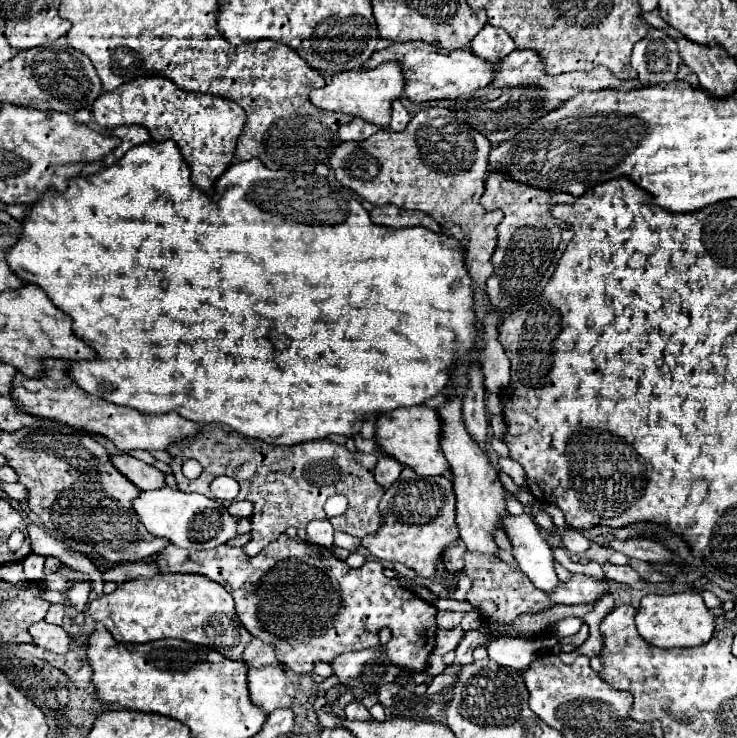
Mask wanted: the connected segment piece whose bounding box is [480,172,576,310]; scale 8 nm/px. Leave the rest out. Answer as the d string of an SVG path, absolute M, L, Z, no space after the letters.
M492 172L486 178L486 192L480 198L484 210L502 210L504 220L498 224L498 246L492 256L494 274L488 278L488 298L498 310L508 310L522 306L536 294L538 282L544 278L544 272L552 264L554 252L560 244L560 232L566 228L562 220L556 220L550 214L552 204L572 204L574 196L532 188L508 180L502 172Z

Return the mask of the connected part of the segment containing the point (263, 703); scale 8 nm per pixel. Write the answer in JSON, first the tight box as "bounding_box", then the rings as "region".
{"bounding_box":[248,666,296,714],"region":[[[282,666],[248,668],[248,692],[250,700],[264,712],[270,714],[276,708],[290,708],[296,686]]]}

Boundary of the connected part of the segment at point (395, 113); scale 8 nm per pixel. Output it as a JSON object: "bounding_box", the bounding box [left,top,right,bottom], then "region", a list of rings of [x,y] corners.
{"bounding_box":[390,100,410,132],"region":[[[396,100],[394,106],[392,106],[392,124],[390,124],[390,130],[402,132],[408,122],[410,122],[410,114],[408,114],[406,108],[402,106],[402,102]]]}

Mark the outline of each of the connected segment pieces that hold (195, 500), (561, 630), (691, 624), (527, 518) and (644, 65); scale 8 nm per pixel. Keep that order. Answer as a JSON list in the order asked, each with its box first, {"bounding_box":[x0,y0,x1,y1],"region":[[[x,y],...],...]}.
[{"bounding_box":[132,486,238,550],"region":[[[162,486],[156,490],[140,492],[134,498],[132,508],[154,538],[166,538],[170,544],[180,548],[210,550],[220,544],[226,544],[230,538],[236,536],[238,520],[232,518],[222,504],[202,494],[184,494],[176,488]]]},{"bounding_box":[554,618,580,638],"region":[[[564,618],[554,626],[554,636],[564,638],[576,634],[578,630],[580,630],[580,618]]]},{"bounding_box":[636,592,716,648],"region":[[[682,592],[670,596],[650,594],[644,596],[636,614],[636,630],[638,634],[652,646],[660,648],[686,648],[706,644],[714,634],[716,622],[714,614],[704,606],[704,600],[698,592]]]},{"bounding_box":[502,514,558,592],"region":[[[508,514],[508,518],[504,518],[502,530],[510,538],[520,570],[532,580],[534,586],[542,588],[544,592],[552,592],[558,584],[554,558],[550,546],[540,536],[538,526],[534,524],[534,518],[530,514]]]},{"bounding_box":[630,28,682,84],"region":[[[650,28],[648,34],[640,42],[636,42],[630,60],[642,84],[676,80],[680,62],[682,60],[676,42],[656,28]]]}]

